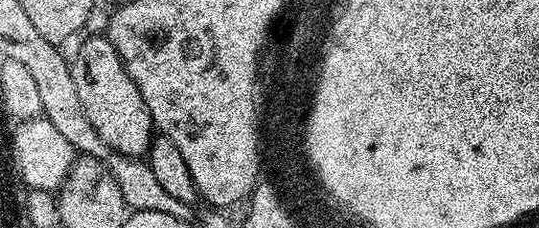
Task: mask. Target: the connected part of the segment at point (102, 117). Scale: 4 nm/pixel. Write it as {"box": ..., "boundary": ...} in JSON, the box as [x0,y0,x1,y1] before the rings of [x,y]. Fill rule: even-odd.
{"box":[70,33,153,156],"boundary":[[[103,33],[89,36],[80,45],[75,59],[73,55],[70,64],[73,85],[77,85],[77,97],[81,97],[81,107],[85,109],[85,117],[89,117],[89,125],[93,125],[93,129],[97,129],[97,137],[101,137],[101,141],[105,141],[105,145],[110,147],[116,155],[146,156],[153,138],[151,114],[145,105],[145,97],[141,97],[141,89],[137,89],[133,77],[129,77],[123,64],[122,54],[111,44],[110,38]]]}

